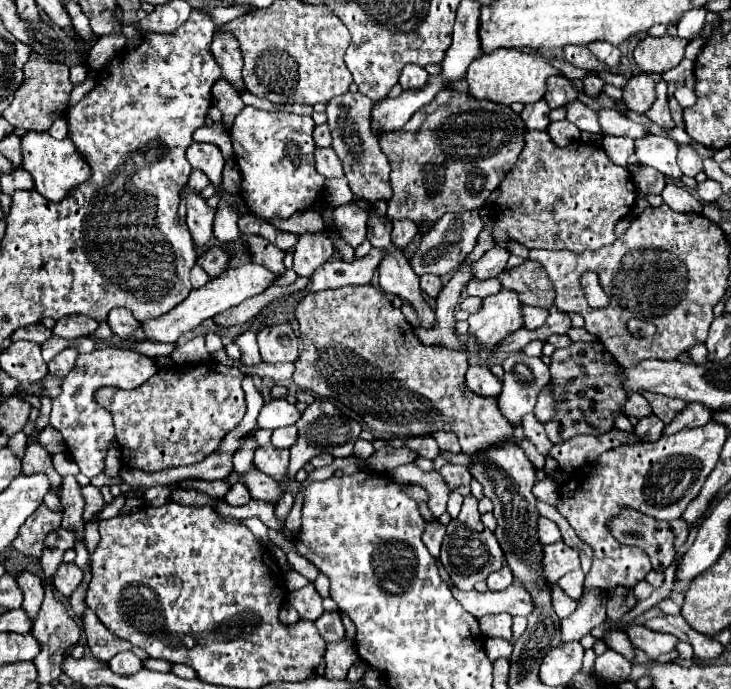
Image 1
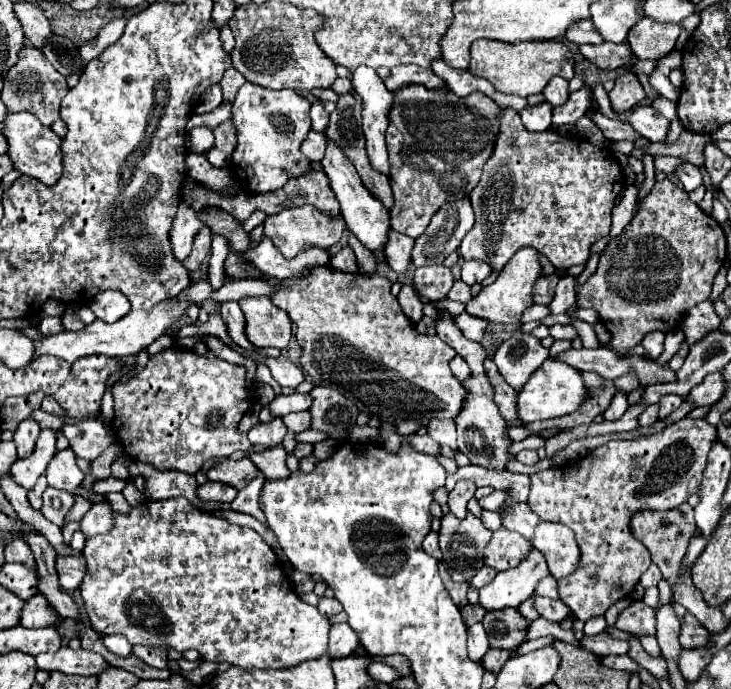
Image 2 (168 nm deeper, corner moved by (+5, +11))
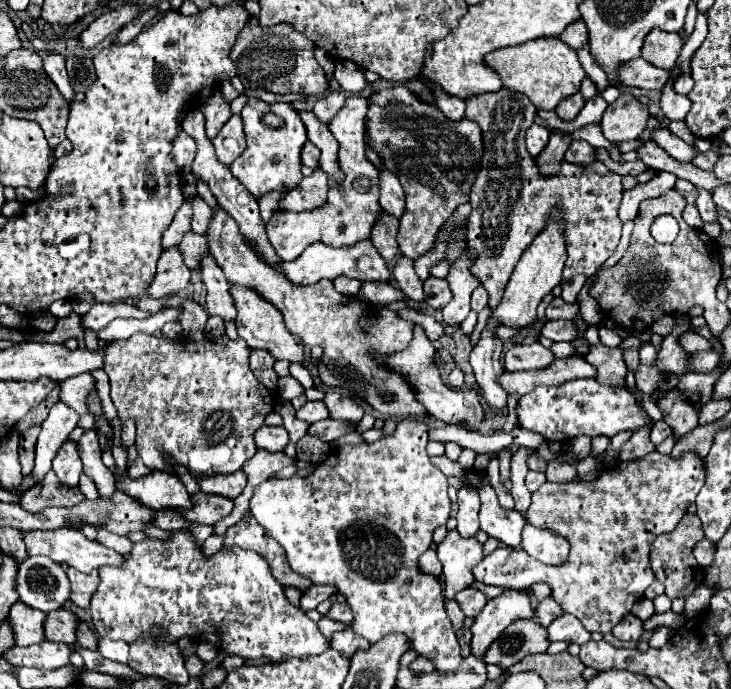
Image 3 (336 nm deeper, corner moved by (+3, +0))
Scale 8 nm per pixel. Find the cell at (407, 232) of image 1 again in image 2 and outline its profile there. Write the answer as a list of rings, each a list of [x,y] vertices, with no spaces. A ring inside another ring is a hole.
[[[390,229],[388,245],[386,245],[386,251],[384,251],[390,269],[394,269],[396,273],[404,273],[408,269],[412,247],[414,247],[414,239]]]

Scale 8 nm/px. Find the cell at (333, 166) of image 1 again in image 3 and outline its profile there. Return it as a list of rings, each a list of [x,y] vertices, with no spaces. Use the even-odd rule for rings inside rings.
[[[306,142],[304,148],[302,148],[302,154],[300,154],[300,160],[302,160],[304,166],[316,168],[318,166],[318,160],[320,160],[320,150],[312,142]]]

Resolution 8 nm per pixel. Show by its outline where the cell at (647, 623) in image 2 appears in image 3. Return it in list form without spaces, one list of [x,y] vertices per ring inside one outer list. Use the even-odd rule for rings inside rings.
[[[626,614],[614,628],[612,628],[612,634],[618,638],[618,640],[640,640],[642,636],[642,620],[636,618],[634,614]]]

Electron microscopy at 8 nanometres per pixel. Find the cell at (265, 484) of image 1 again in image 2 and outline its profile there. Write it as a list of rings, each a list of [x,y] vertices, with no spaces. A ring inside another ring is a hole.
[[[228,459],[214,465],[206,475],[210,481],[222,481],[236,489],[244,489],[258,475],[258,467],[250,459],[240,459],[240,461]]]

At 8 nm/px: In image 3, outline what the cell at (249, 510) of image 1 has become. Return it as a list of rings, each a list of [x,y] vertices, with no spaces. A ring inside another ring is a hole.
[[[326,392],[324,404],[330,410],[330,418],[336,418],[336,420],[348,420],[358,424],[364,416],[364,410],[360,408],[360,404],[340,392]]]

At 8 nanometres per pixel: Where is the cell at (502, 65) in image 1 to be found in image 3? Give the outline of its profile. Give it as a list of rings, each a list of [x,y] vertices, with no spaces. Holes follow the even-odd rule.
[[[554,36],[528,40],[526,44],[520,46],[494,50],[486,54],[484,62],[500,74],[506,88],[526,94],[538,108],[544,110],[554,110],[556,104],[560,104],[564,98],[576,94],[580,90],[582,80],[586,78],[586,72],[578,62],[576,50],[568,48],[566,42]]]

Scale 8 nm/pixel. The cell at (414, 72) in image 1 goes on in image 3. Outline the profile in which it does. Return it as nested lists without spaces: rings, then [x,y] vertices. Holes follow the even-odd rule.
[[[434,88],[432,94],[434,94],[434,98],[436,98],[438,108],[444,112],[446,118],[450,118],[450,120],[454,120],[454,122],[458,122],[458,120],[464,118],[464,102],[462,102],[462,100],[458,100],[458,98],[454,98],[454,96],[448,96],[448,94],[444,94],[444,92],[438,90],[438,88]]]

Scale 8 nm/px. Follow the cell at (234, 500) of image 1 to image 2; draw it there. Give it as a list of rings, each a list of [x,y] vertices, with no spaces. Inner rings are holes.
[[[208,481],[208,483],[204,483],[204,485],[200,485],[198,487],[198,497],[202,499],[202,501],[222,501],[222,503],[230,503],[230,501],[234,501],[234,497],[236,497],[236,489],[232,489],[232,485],[224,485],[224,483],[220,483],[220,481]]]

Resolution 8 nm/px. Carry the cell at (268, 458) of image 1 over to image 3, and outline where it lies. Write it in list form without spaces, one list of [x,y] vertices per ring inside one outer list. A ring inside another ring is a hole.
[[[262,426],[254,436],[258,448],[268,452],[280,452],[288,444],[288,432],[284,426]]]

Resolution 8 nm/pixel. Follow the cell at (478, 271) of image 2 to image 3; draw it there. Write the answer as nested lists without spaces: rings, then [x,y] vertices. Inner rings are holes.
[[[478,286],[474,292],[472,292],[472,310],[474,312],[482,312],[488,304],[488,292],[484,290],[484,286]]]

